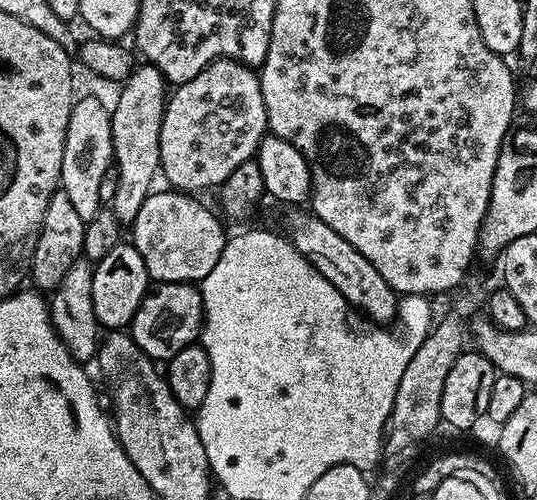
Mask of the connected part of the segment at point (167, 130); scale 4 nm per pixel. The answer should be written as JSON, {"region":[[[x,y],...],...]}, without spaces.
{"region":[[[217,58],[209,62],[195,80],[180,83],[174,90],[177,91],[168,95],[159,132],[160,173],[169,181],[166,183],[178,192],[201,192],[197,190],[209,190],[212,186],[213,189],[220,188],[239,164],[256,155],[269,128],[258,71],[236,58]]]}

